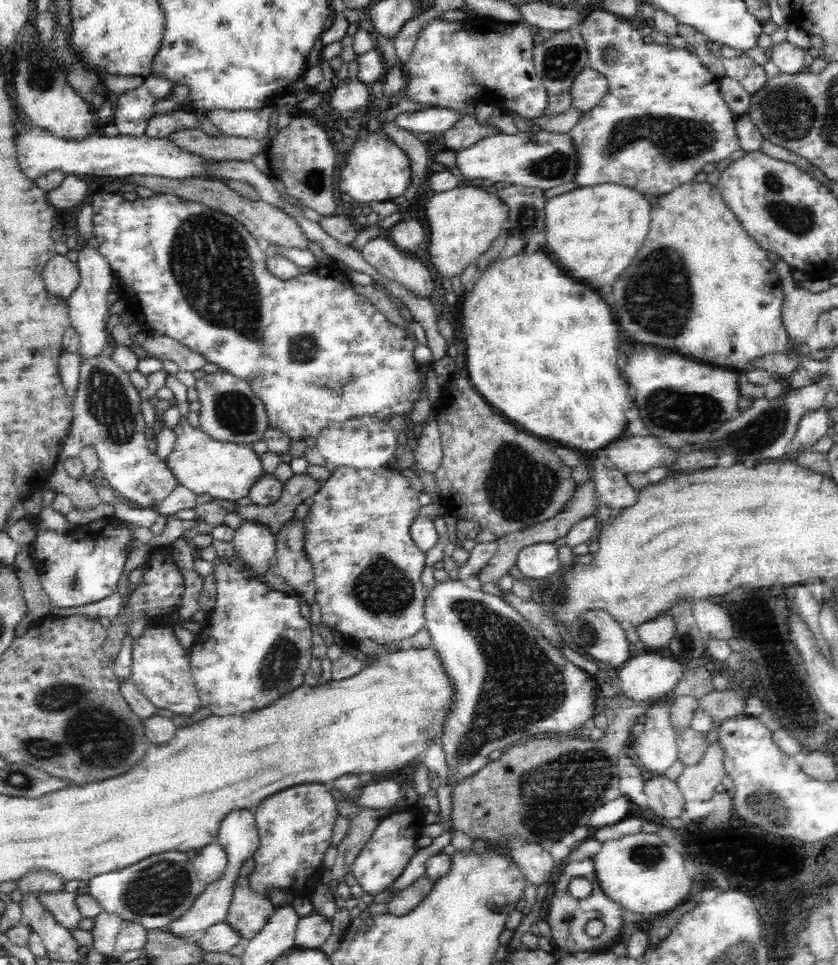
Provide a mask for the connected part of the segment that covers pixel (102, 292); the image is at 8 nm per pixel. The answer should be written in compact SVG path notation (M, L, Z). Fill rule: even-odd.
M84 239L78 252L77 266L81 272L81 278L76 291L68 298L69 320L71 321L71 328L79 337L78 358L94 358L94 356L103 353L104 346L111 344L106 330L106 320L110 306L108 299L113 291L113 282L116 278L113 277L112 268L99 250L88 245L88 239Z

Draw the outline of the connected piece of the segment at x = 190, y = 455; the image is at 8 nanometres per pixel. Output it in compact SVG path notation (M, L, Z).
M182 417L180 422L174 426L174 433L176 433L176 446L174 450L167 456L166 465L169 466L170 471L174 473L174 477L178 484L189 488L194 494L209 494L213 500L240 500L247 496L250 486L262 478L265 474L260 463L260 456L252 449L251 444L244 444L237 442L220 442L208 436L201 428L196 429L188 423L187 417Z

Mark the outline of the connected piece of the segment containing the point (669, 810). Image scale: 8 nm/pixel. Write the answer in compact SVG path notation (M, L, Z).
M657 777L652 781L645 782L643 791L647 796L647 807L652 809L653 815L664 818L680 818L684 811L684 798L676 782L666 777Z

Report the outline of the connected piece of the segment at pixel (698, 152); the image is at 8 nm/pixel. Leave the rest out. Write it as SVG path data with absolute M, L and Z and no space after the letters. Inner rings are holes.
M594 10L582 20L578 26L581 30L582 39L586 41L586 51L588 51L589 67L593 70L600 71L606 75L608 81L608 90L604 98L599 102L598 106L591 108L588 112L582 115L582 118L570 130L574 142L574 149L578 152L578 170L574 176L573 182L578 184L578 187L594 186L596 183L620 183L632 187L644 194L652 194L657 197L671 190L674 190L682 183L692 182L698 172L702 171L702 167L709 162L717 164L720 160L728 158L732 152L739 149L740 143L737 133L737 119L738 115L730 109L726 103L724 96L722 96L720 80L722 76L712 73L709 68L701 61L701 58L696 56L696 53L688 52L685 48L672 48L671 44L646 44L642 39L644 37L640 29L633 28L630 20L621 18L613 12L604 10ZM610 48L613 54L610 58L606 58L605 51Z

